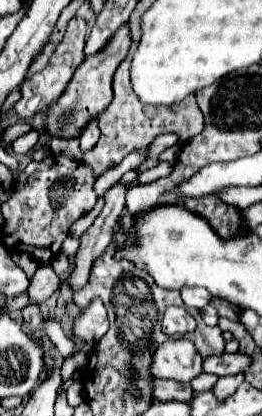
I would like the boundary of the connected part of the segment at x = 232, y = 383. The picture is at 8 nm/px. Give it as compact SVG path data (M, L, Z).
M243 373L237 375L227 375L227 377L219 377L213 391L217 393L217 397L229 397L241 383L243 383Z

